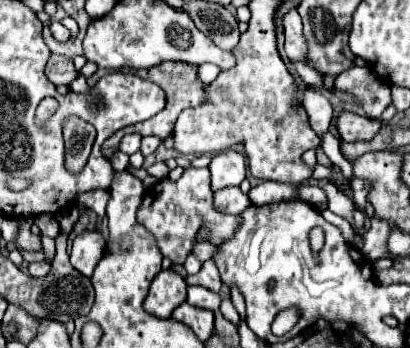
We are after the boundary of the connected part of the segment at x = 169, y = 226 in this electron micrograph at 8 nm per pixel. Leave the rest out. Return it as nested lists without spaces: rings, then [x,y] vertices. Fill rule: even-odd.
[[[188,167],[178,181],[162,179],[156,185],[146,189],[144,201],[138,209],[138,223],[144,225],[158,241],[158,247],[164,257],[170,257],[172,263],[184,263],[188,253],[198,243],[198,235],[202,229],[208,231],[208,241],[220,245],[234,237],[238,231],[242,217],[240,215],[224,215],[214,207],[214,191],[210,187],[210,171]]]

